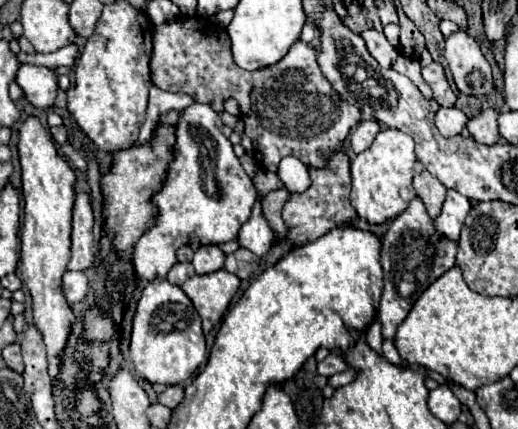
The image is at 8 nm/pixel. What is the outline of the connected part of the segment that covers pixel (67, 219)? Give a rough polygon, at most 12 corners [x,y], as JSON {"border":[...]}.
{"border":[[38,117],[20,129],[22,279],[48,371],[74,321],[74,169]]}

